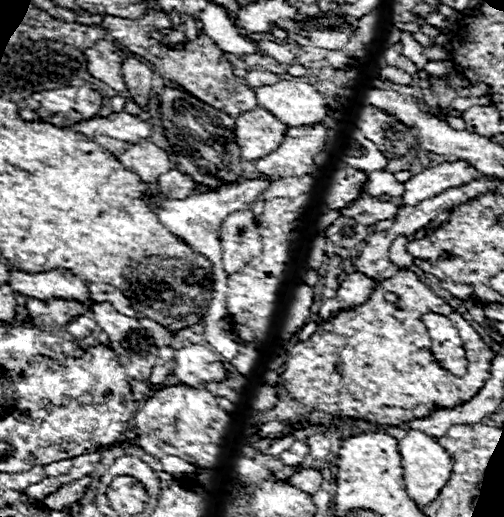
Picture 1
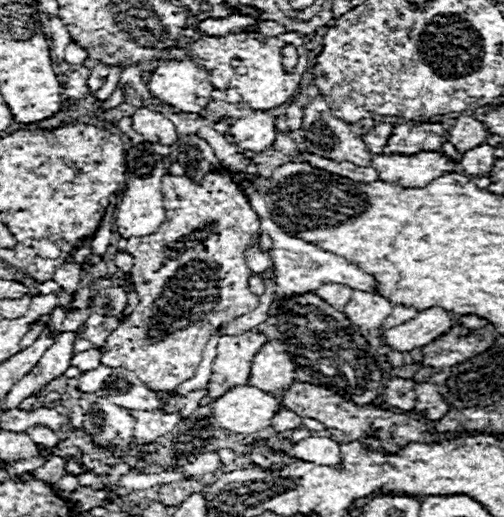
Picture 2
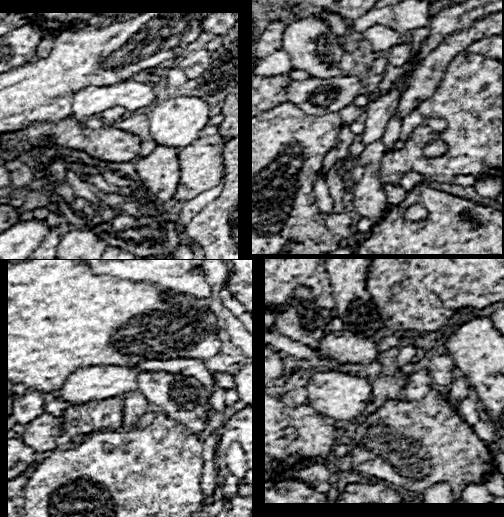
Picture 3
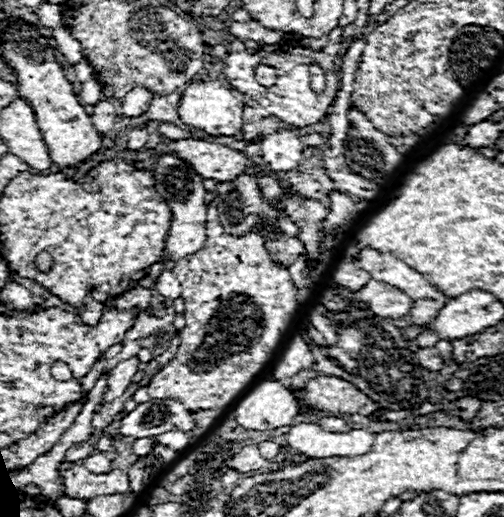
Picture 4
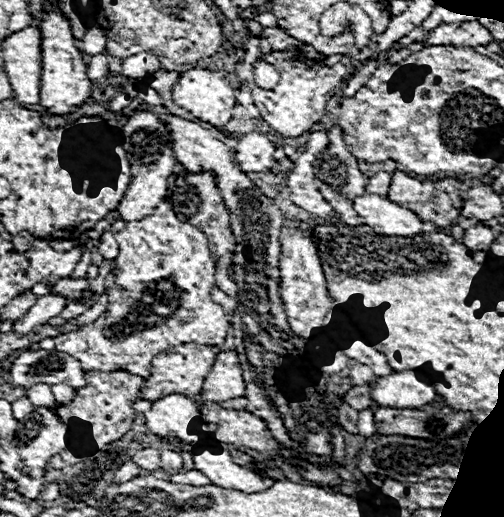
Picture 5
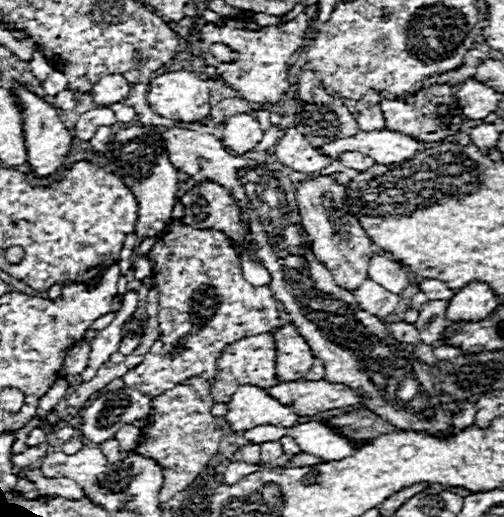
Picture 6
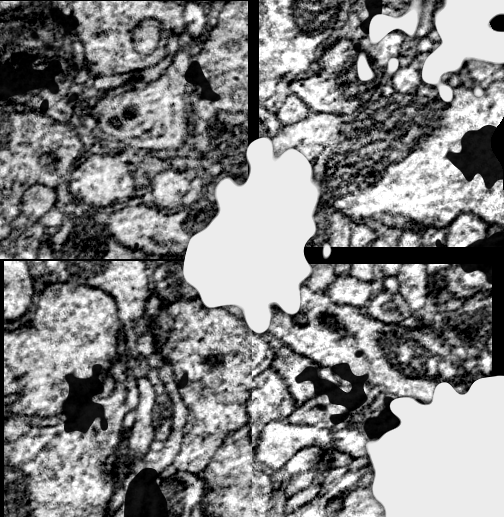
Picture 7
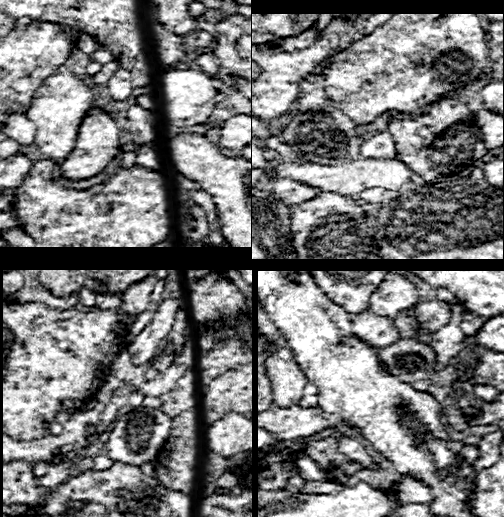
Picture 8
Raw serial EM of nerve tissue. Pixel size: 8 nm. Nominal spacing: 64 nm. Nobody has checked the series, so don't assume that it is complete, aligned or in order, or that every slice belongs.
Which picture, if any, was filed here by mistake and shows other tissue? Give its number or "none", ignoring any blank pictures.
none

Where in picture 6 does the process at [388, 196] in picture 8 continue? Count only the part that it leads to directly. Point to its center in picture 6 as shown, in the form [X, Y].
[358, 161]

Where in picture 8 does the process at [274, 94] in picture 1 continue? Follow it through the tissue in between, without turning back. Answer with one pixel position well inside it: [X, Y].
[234, 433]

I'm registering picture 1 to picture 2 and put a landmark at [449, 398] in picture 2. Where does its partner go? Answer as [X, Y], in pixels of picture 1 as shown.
[85, 54]

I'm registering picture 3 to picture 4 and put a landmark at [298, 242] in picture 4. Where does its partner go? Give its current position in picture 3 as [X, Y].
[232, 296]

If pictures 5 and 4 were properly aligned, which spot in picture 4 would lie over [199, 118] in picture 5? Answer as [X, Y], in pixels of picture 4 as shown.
[215, 135]

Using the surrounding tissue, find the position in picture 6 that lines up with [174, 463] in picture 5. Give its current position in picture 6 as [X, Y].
[274, 451]

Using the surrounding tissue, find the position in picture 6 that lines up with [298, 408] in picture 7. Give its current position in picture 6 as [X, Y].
[277, 385]

